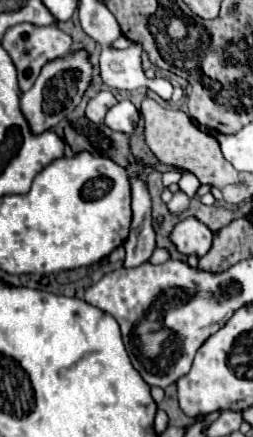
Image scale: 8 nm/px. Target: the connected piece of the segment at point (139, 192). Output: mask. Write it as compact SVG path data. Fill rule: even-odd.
M136 161L130 163L128 175L132 183L132 225L130 235L124 241L124 267L138 267L148 261L148 257L156 249L156 243L150 215L150 193L140 179L140 165Z

